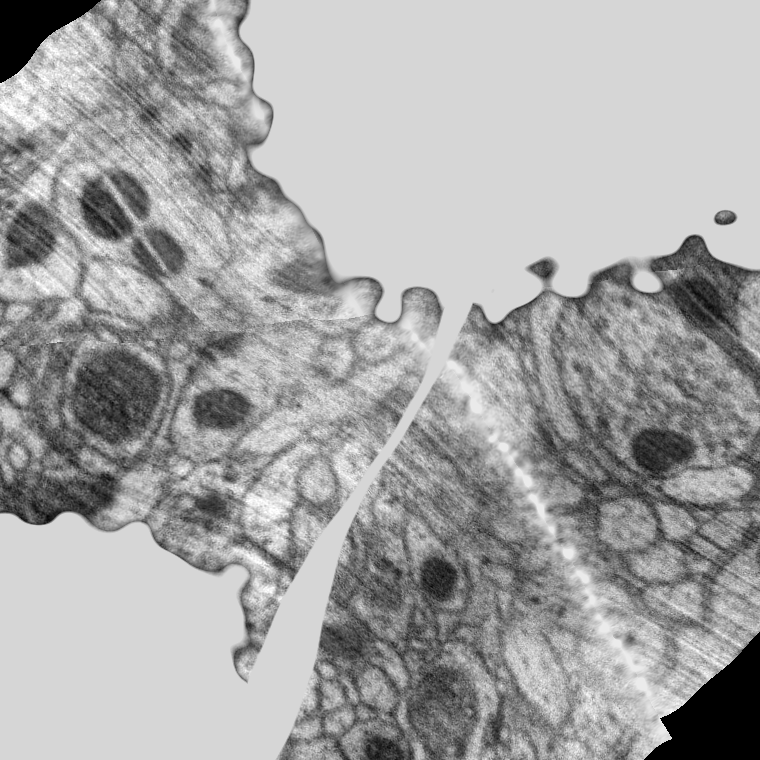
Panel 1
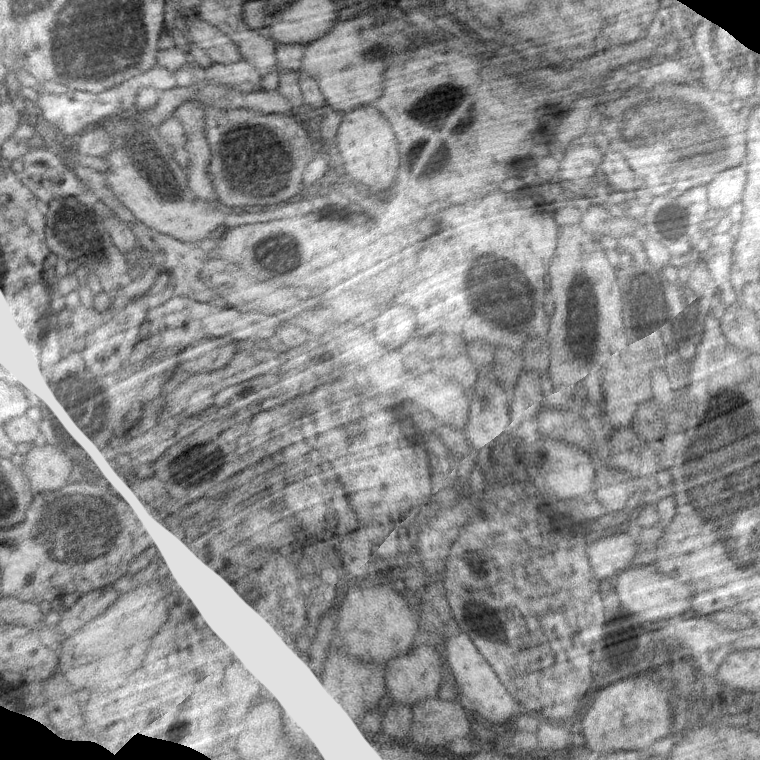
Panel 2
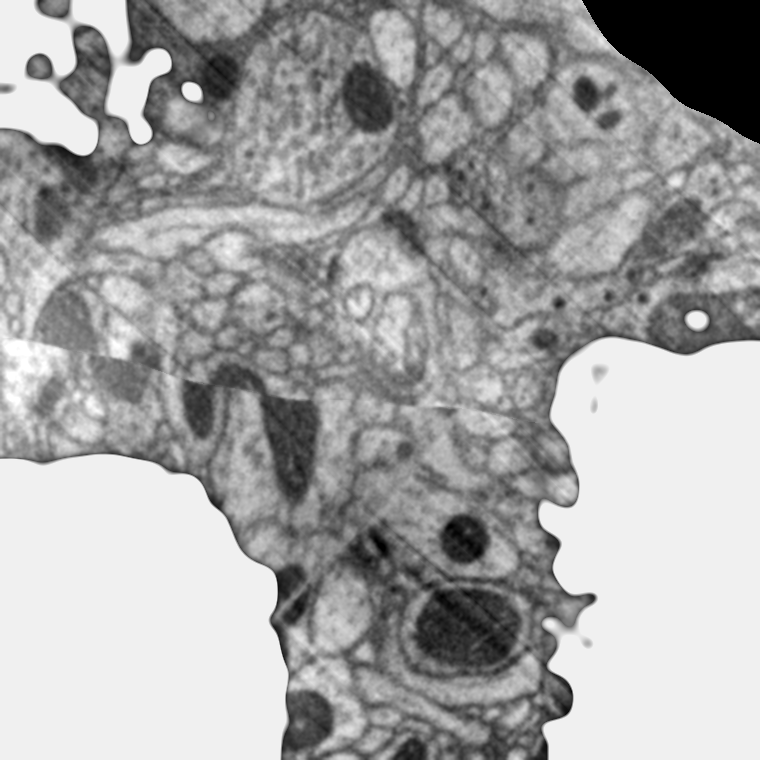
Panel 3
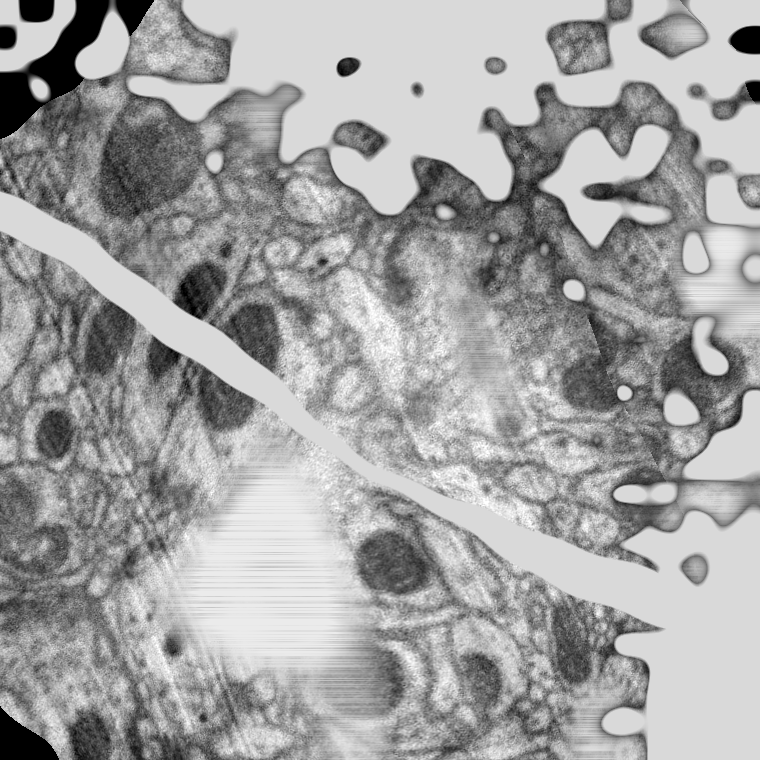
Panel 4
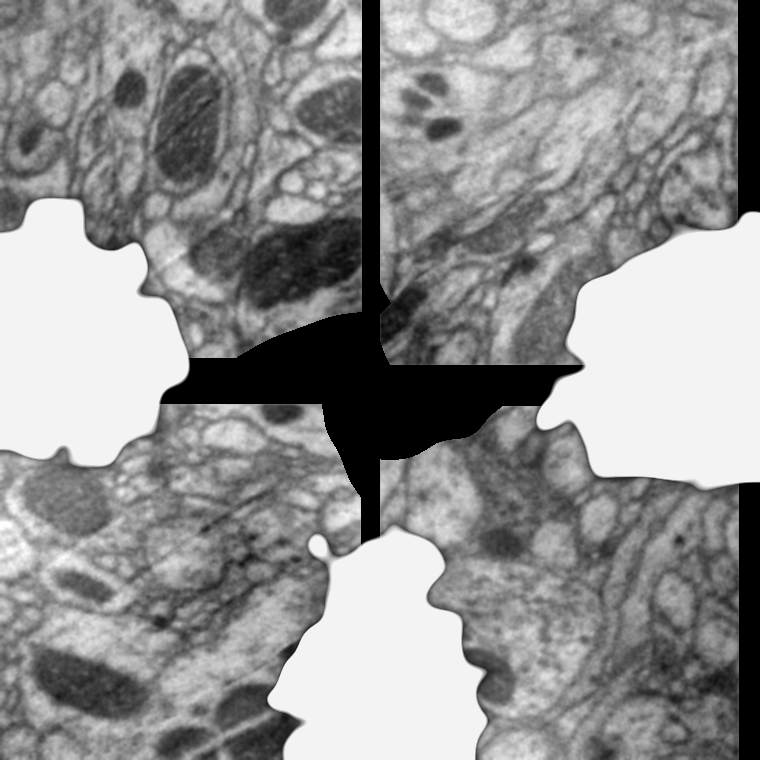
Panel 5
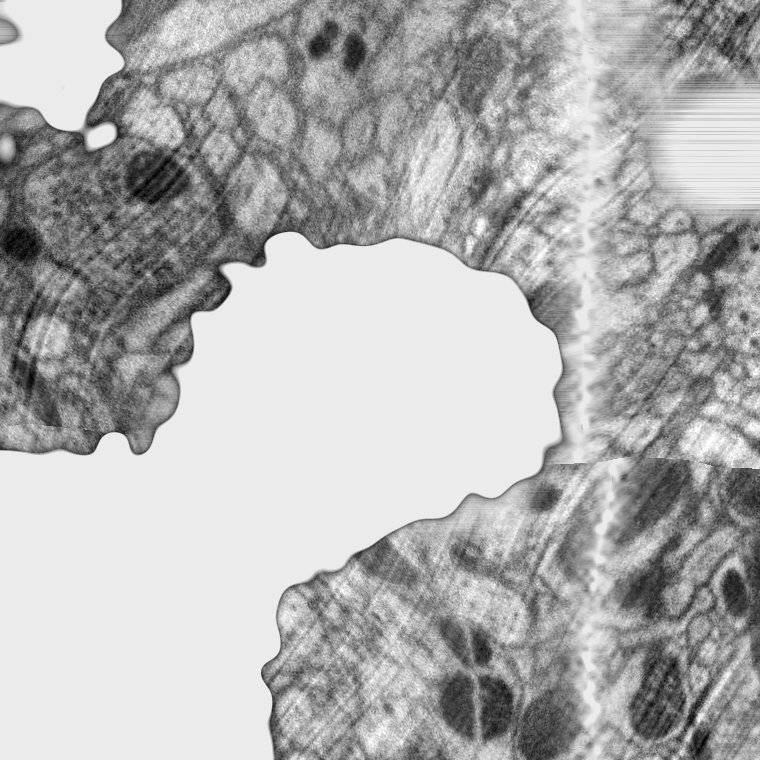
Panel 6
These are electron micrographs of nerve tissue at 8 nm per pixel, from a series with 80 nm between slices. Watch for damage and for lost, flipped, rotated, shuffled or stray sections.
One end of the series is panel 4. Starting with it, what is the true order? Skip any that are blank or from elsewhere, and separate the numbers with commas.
4, 2, 1, 3, 5, 6

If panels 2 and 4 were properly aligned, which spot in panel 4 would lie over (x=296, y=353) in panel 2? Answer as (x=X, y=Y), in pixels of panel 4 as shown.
(x=441, y=432)

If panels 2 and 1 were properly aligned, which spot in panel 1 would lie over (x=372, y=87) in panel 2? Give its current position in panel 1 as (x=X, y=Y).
(x=58, y=255)

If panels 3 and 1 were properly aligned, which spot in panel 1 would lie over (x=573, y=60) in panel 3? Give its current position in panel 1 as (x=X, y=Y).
(x=666, y=626)

